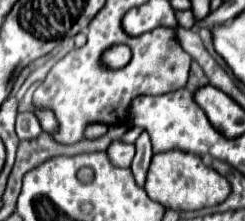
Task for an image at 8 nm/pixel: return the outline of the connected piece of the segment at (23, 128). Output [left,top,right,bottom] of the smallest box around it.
[16,112,42,140]

